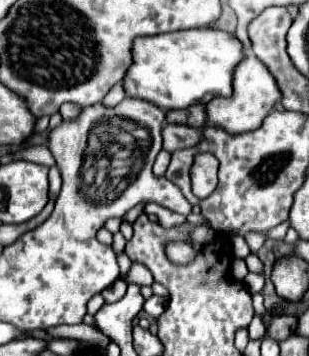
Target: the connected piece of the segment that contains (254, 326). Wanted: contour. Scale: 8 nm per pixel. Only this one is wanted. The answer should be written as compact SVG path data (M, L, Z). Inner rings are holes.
M255 314L253 316L253 319L248 326L248 332L250 339L253 340L260 339L265 334L266 327L262 318L259 315Z

